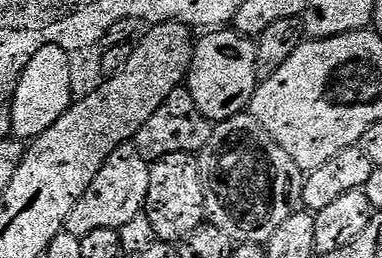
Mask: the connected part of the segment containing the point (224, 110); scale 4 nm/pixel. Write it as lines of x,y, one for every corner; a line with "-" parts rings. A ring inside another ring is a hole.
216,28
204,39
195,43
192,52
192,63
188,69
186,89
194,104
198,104
198,112
215,124
225,122
234,116
245,113
251,107
252,98
256,94
258,79
256,76
256,42
251,37
236,33
232,28

